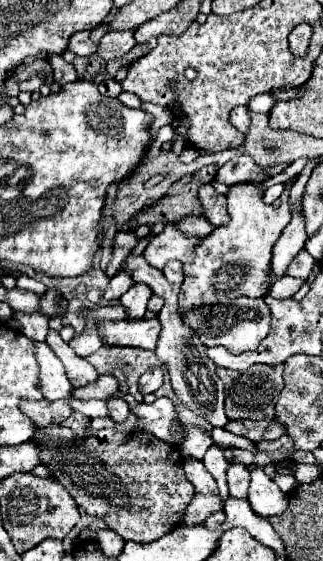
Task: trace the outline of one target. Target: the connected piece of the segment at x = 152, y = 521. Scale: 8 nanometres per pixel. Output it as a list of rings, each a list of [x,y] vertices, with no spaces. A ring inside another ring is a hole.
[[[52,424],[48,428],[38,428],[32,440],[40,446],[44,466],[52,470],[52,478],[56,478],[70,492],[80,508],[84,508],[90,516],[102,518],[108,528],[122,536],[124,542],[132,540],[138,544],[146,544],[172,532],[182,522],[182,516],[194,496],[194,486],[186,480],[182,470],[182,454],[178,446],[166,444],[152,434],[124,434],[112,428],[104,428],[78,444],[76,434],[70,428]]]

